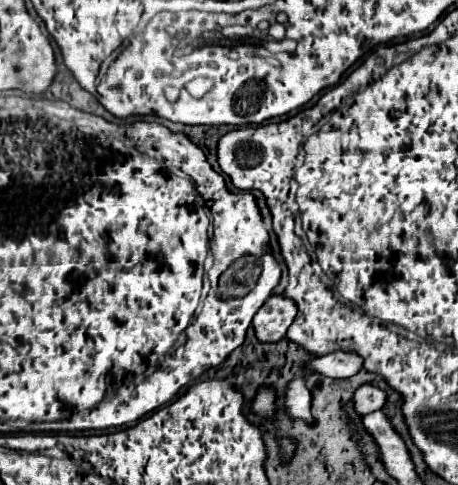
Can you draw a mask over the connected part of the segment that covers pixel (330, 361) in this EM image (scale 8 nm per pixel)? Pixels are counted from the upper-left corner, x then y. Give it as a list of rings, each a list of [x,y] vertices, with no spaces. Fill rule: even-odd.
[[[334,351],[324,357],[316,357],[310,363],[310,369],[326,375],[326,377],[352,377],[362,369],[362,359],[356,353],[348,351]]]

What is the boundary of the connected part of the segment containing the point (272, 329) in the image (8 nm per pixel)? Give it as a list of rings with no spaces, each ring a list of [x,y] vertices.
[[[272,295],[260,311],[254,315],[256,337],[266,343],[274,343],[286,335],[286,329],[296,317],[296,303],[284,295]]]

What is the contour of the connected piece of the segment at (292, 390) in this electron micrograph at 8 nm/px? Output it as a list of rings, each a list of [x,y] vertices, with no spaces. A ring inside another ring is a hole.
[[[303,376],[298,377],[288,385],[284,407],[292,417],[300,417],[306,422],[311,422],[311,400],[311,393],[306,389],[305,378]]]

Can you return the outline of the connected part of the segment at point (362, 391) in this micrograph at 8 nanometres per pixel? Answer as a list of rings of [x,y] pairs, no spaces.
[[[362,385],[356,389],[354,393],[354,403],[356,403],[356,411],[360,415],[368,415],[376,409],[382,409],[386,403],[386,391],[374,387],[374,385]]]

